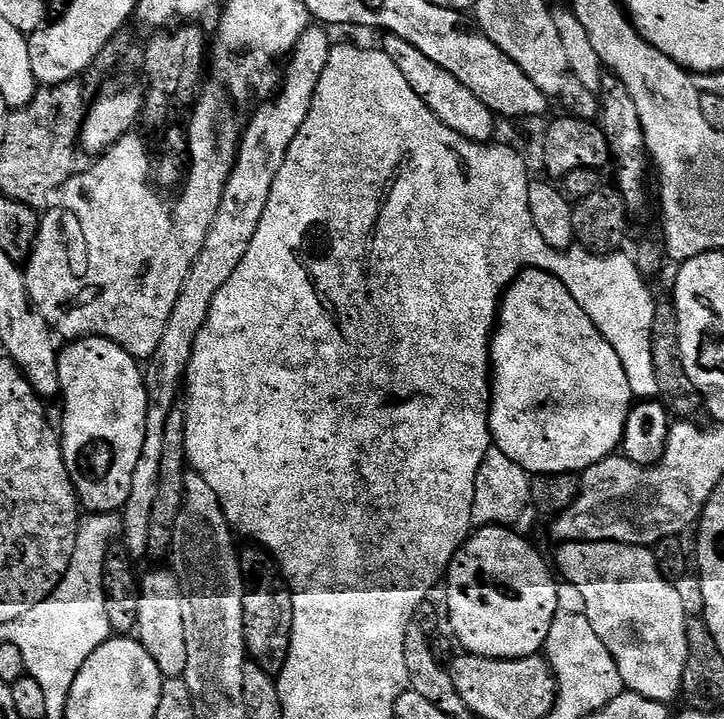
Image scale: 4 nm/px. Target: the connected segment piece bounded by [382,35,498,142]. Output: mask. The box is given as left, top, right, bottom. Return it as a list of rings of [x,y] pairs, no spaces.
[[[385,35],[383,39],[382,51],[388,55],[390,62],[394,62],[402,78],[410,82],[410,90],[414,90],[414,94],[418,94],[418,98],[422,98],[422,102],[426,102],[430,111],[446,126],[450,126],[450,130],[454,130],[462,138],[477,142],[488,142],[495,137],[492,135],[496,132],[497,117],[485,104],[478,102],[478,98],[474,98],[474,94],[470,94],[470,90],[466,90],[466,86],[462,86],[462,82],[458,82],[454,74],[442,70],[438,62],[430,62],[426,54],[414,50],[414,46],[410,46],[410,42],[402,38]]]

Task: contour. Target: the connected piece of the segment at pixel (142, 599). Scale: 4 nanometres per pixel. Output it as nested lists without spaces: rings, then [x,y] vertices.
[[[164,568],[156,570],[138,582],[135,631],[140,644],[157,663],[160,672],[166,678],[183,677],[188,660],[186,638],[184,638],[179,586],[171,571]]]

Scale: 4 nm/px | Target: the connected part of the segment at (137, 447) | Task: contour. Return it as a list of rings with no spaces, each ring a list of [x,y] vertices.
[[[85,336],[73,339],[59,349],[58,378],[60,396],[64,400],[64,425],[58,428],[58,443],[64,455],[68,480],[76,491],[81,509],[92,514],[116,514],[123,509],[130,496],[130,481],[134,478],[134,466],[142,454],[142,442],[146,438],[146,414],[148,413],[148,386],[145,373],[139,368],[137,357],[122,346],[101,336]]]

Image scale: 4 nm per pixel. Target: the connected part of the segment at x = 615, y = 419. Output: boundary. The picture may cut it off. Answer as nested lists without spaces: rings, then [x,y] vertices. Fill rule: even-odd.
[[[528,268],[521,272],[503,293],[498,313],[498,323],[492,333],[492,346],[490,349],[490,407],[488,410],[488,429],[492,431],[492,443],[495,447],[506,454],[518,466],[522,466],[526,473],[548,474],[544,472],[576,472],[583,474],[587,468],[594,466],[599,460],[604,460],[613,455],[621,447],[624,439],[624,427],[628,411],[632,408],[634,397],[630,390],[630,382],[626,378],[626,370],[622,370],[622,362],[606,342],[606,338],[590,322],[586,310],[574,302],[570,290],[562,286],[562,282],[557,276],[551,276],[548,272],[543,272],[537,268]]]

